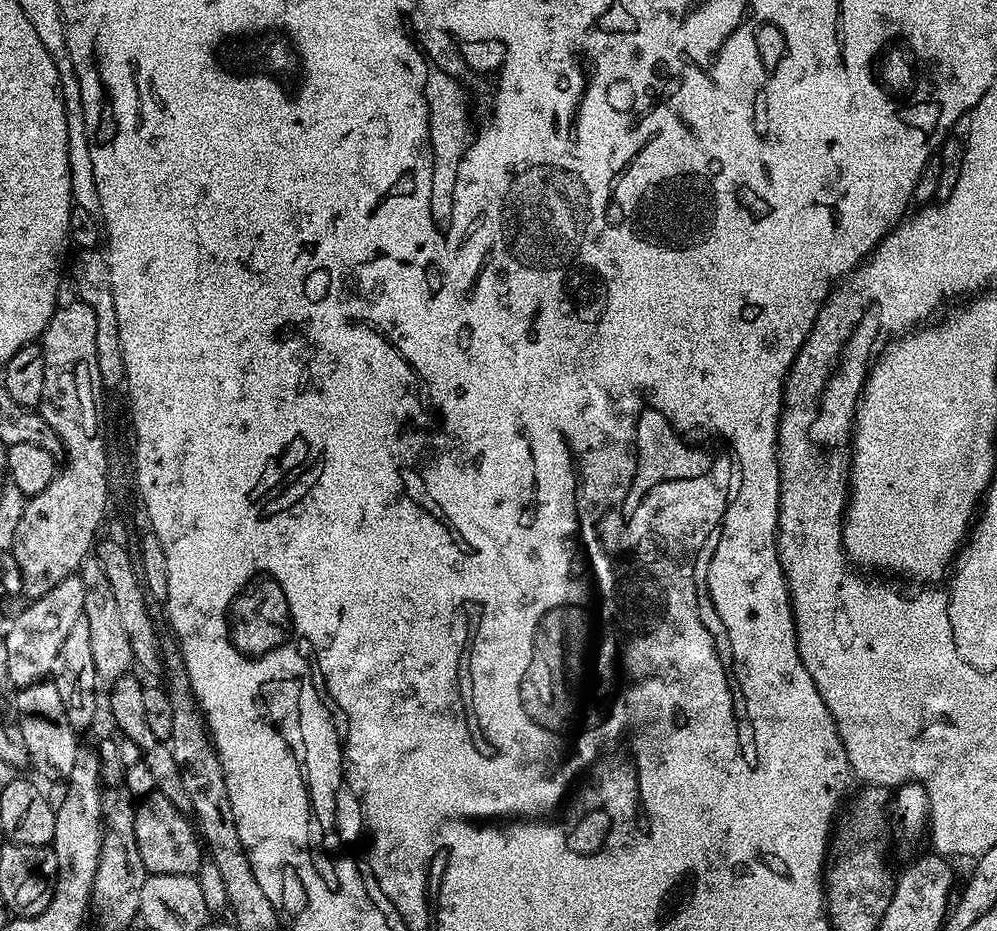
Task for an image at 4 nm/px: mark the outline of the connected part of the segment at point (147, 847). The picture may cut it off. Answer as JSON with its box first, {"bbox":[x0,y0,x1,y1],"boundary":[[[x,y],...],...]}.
{"bbox":[134,792,206,876],"boundary":[[[151,792],[136,804],[134,838],[138,838],[138,854],[142,854],[142,866],[148,874],[196,876],[206,860],[196,824],[161,792]]]}

